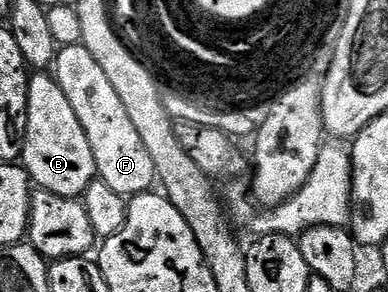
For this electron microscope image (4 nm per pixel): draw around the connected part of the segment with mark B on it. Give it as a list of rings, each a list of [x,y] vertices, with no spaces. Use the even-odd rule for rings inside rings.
[[[37,72],[29,78],[19,162],[34,187],[64,198],[80,199],[97,178],[95,156],[91,156],[91,144],[87,144],[83,124],[79,124],[71,103],[63,96],[63,88],[59,88],[52,73]]]

